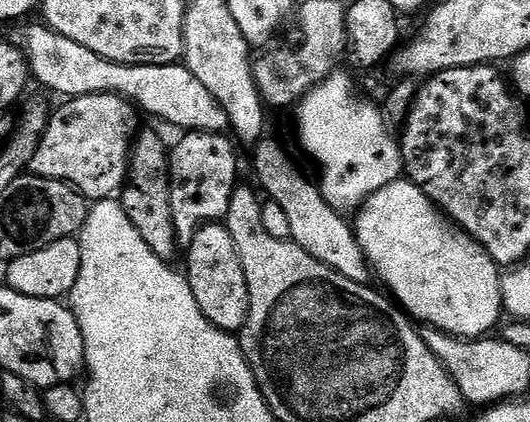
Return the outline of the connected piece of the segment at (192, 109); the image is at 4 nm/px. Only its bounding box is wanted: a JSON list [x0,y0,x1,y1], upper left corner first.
[18,23,228,133]

